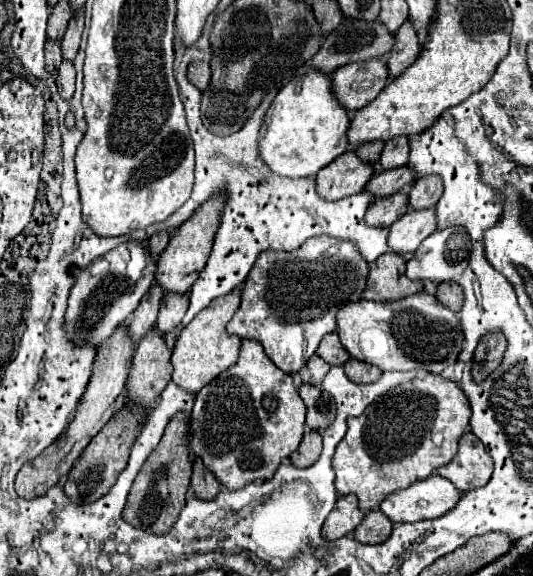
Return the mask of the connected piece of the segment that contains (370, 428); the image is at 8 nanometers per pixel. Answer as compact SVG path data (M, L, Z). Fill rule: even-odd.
M426 375L376 399L358 417L348 417L348 431L334 453L336 491L354 493L362 511L378 507L390 493L406 489L452 461L458 439L468 429L470 403L464 391L448 379Z

